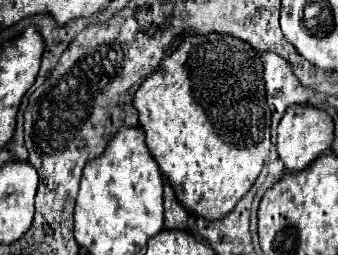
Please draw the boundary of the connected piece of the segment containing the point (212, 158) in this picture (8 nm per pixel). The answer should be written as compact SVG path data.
M227 34L185 38L157 72L141 84L133 104L155 162L169 178L177 202L187 212L207 220L221 220L251 190L271 148L271 112L265 102L263 64L247 42Z

